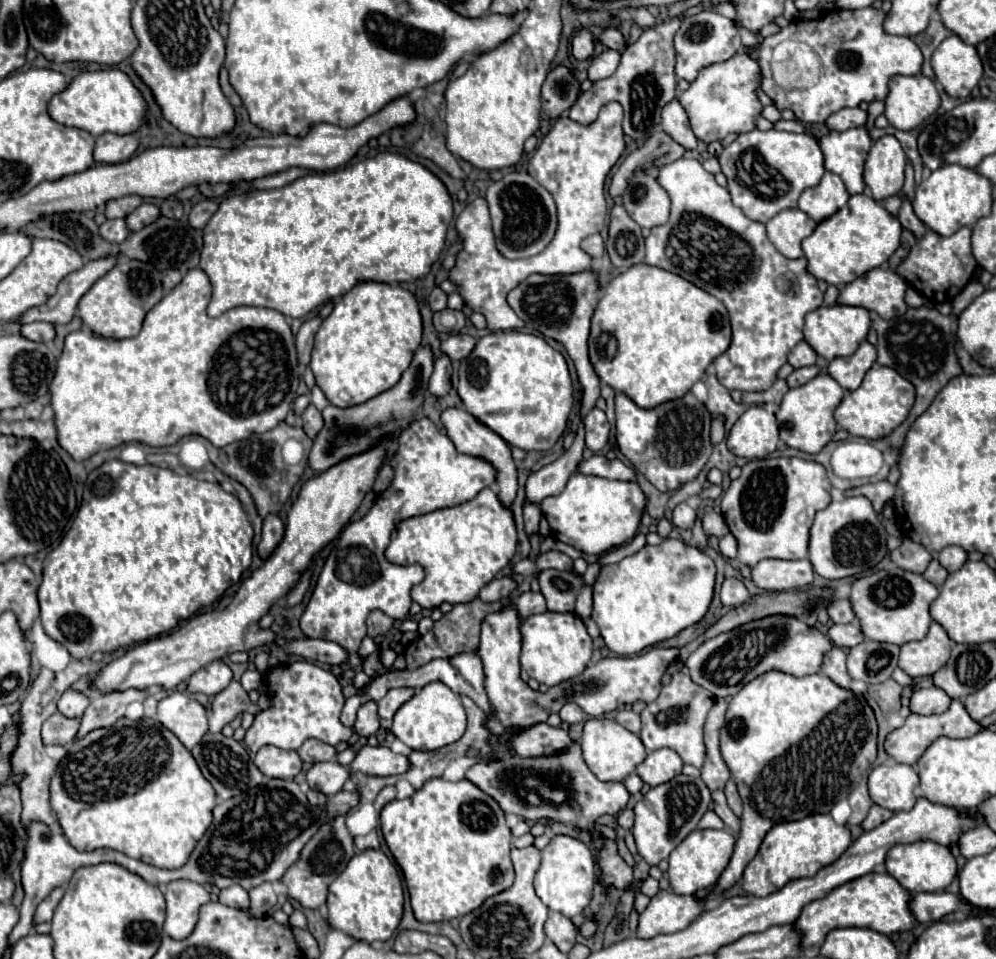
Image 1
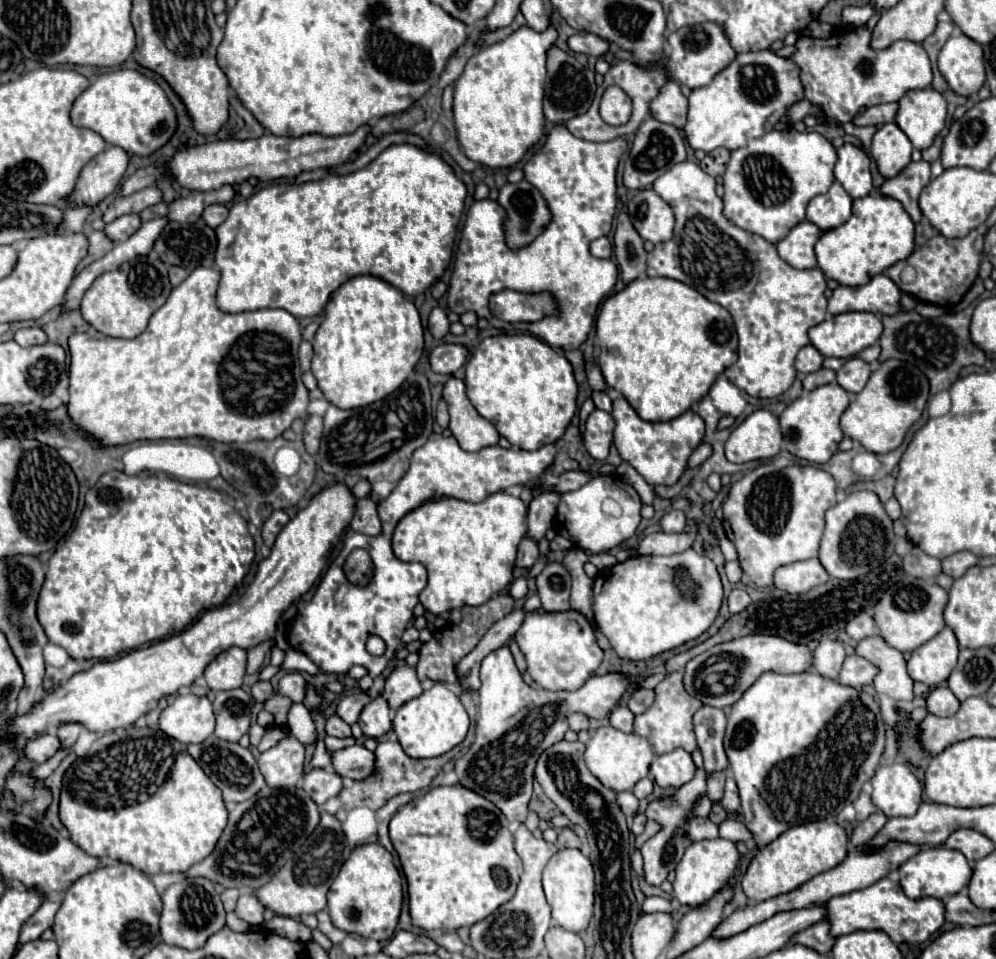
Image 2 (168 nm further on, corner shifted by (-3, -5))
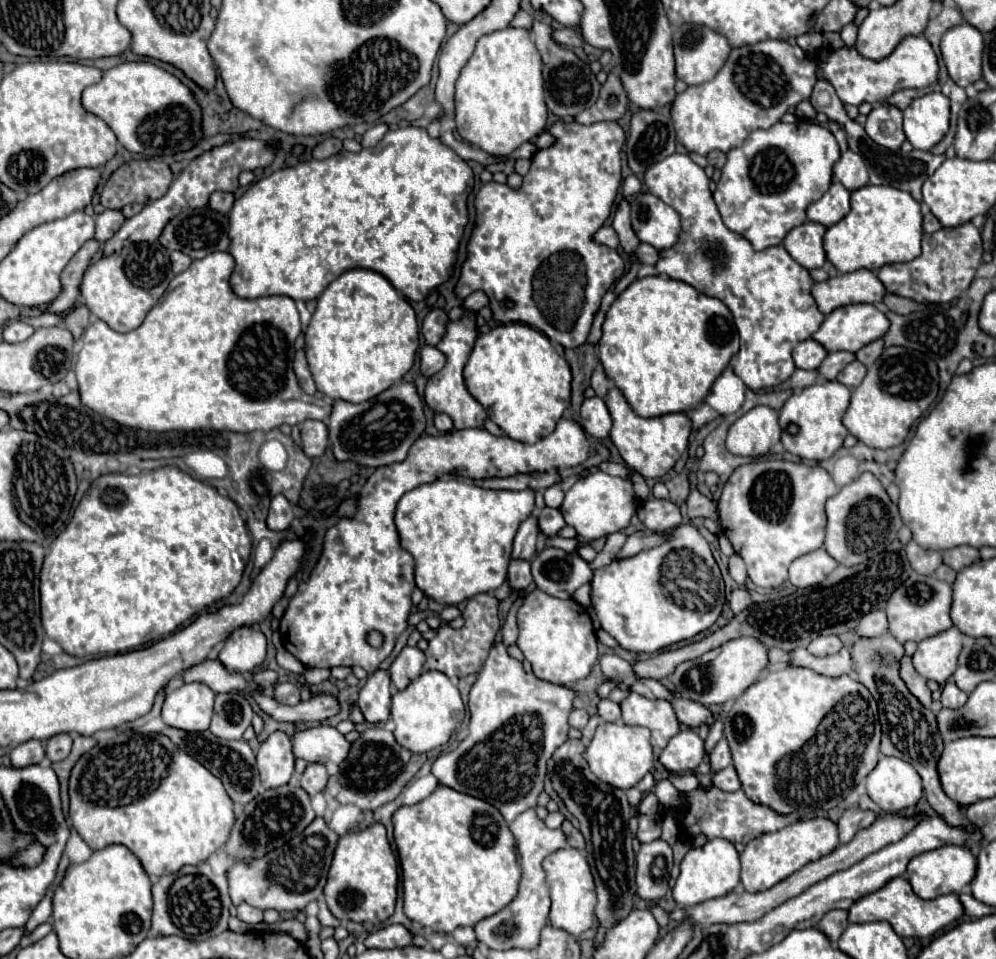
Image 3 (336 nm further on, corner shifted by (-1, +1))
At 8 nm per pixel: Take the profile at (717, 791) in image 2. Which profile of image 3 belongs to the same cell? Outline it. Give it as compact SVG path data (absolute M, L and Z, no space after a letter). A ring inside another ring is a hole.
M721 738L713 752L711 752L711 772L717 772L719 768L725 768L731 764L731 752L729 752L729 744L725 738Z

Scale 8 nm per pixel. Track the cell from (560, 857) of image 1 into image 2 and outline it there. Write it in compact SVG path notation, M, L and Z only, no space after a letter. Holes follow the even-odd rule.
M561 848L543 870L543 890L553 910L553 924L581 932L589 926L595 900L595 874L589 858L577 848Z

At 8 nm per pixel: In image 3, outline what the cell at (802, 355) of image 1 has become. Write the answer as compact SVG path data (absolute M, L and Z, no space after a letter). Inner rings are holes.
M811 338L799 342L793 348L795 366L803 368L803 370L817 370L821 366L821 362L825 360L825 356L827 356L827 350L819 342L815 342Z

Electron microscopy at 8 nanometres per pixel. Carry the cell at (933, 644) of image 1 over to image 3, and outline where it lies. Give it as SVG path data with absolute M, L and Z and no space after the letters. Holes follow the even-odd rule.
M953 626L947 632L919 642L917 652L913 654L913 666L927 680L935 680L943 686L943 682L947 682L957 668L961 646L963 634Z

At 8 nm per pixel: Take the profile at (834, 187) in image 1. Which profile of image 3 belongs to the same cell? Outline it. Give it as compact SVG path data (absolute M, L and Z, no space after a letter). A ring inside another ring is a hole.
M833 182L831 188L823 194L823 198L807 208L807 220L819 222L829 228L837 224L847 212L849 212L849 190L843 184Z

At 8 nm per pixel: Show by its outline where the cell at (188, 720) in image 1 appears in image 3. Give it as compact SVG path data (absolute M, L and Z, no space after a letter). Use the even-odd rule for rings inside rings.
M201 682L183 684L167 694L161 718L167 726L187 732L203 732L209 728L213 716L213 700L215 692L209 686Z

